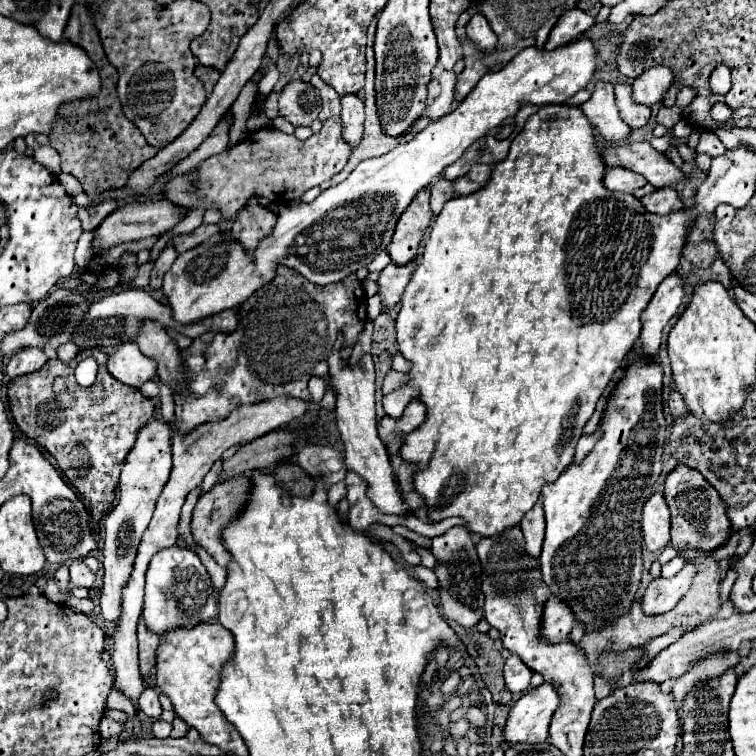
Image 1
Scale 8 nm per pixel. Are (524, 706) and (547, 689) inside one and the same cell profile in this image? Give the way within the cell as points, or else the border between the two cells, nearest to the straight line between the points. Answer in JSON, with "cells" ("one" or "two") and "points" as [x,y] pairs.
{"cells":"one","points":[[535,699]]}

